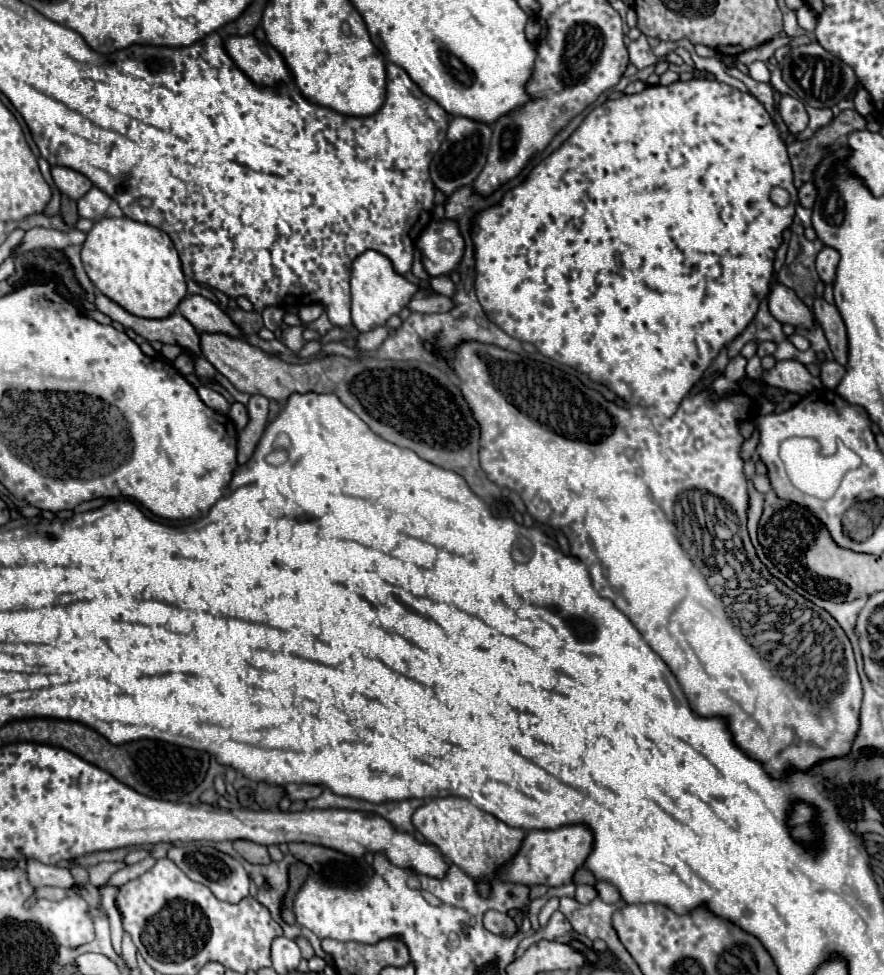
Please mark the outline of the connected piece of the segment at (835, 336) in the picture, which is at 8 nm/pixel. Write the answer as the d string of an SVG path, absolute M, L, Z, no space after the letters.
M816 298L812 310L830 342L834 360L844 366L848 360L848 336L846 336L846 326L844 326L844 320L842 320L838 308L828 304L824 298Z

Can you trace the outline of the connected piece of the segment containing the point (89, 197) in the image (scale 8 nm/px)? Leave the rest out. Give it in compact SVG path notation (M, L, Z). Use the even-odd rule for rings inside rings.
M94 186L88 194L84 194L78 200L78 216L88 218L88 220L100 220L106 214L110 202L112 202L112 198Z

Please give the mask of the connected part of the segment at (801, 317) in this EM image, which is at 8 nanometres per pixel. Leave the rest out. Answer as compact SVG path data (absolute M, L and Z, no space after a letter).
M772 282L770 286L768 308L770 308L770 314L782 324L792 324L796 328L810 328L814 322L812 312L802 304L796 292L786 288L780 282Z

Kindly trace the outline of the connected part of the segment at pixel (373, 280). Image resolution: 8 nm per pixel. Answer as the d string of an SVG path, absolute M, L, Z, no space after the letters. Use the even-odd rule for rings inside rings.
M368 250L354 260L350 286L352 286L352 322L358 332L368 332L374 326L384 326L386 320L398 314L418 292L416 284L410 284L408 280L404 280L404 276L398 276L390 260L386 260L386 256L374 250Z

